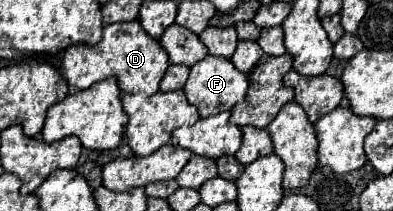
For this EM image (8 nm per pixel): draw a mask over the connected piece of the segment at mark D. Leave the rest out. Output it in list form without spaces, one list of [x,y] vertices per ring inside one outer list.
[[[132,20],[132,22],[116,22],[116,24],[104,26],[104,36],[94,46],[88,46],[88,44],[70,46],[64,52],[60,72],[62,72],[64,80],[78,90],[86,90],[100,80],[116,76],[118,86],[124,92],[156,94],[158,84],[160,84],[168,64],[170,64],[168,54],[164,54],[160,40],[146,34],[146,30],[140,26],[140,20]]]

